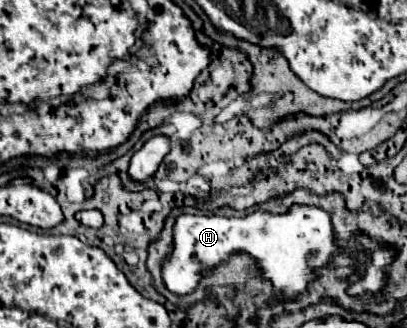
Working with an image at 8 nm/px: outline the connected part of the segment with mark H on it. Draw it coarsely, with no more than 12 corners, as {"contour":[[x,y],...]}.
{"contour":[[293,204],[181,214],[161,266],[185,296],[231,254],[285,302],[341,252],[331,214]]}

